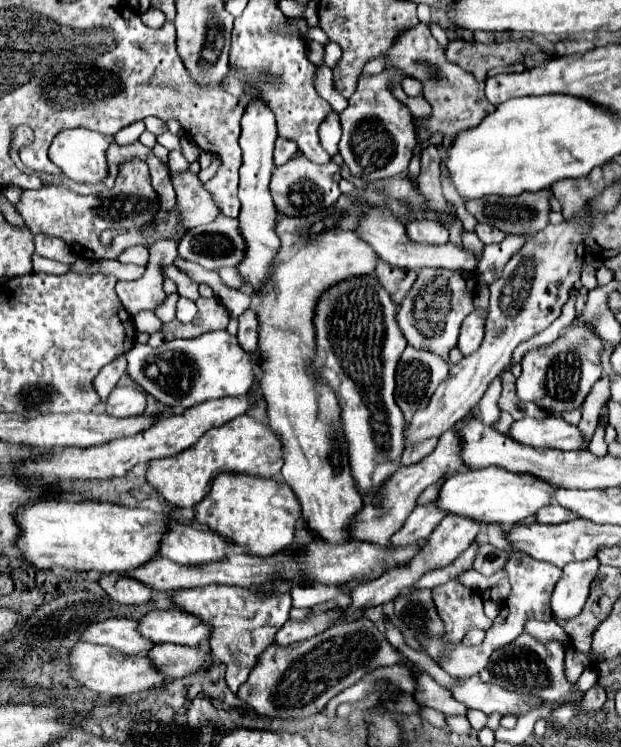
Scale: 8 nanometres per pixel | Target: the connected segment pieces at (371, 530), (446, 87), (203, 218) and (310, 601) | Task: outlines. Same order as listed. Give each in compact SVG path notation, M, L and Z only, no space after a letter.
M449 428L449 432L441 434L435 450L425 460L411 464L411 466L403 466L387 480L387 484L379 496L381 498L379 508L377 508L377 496L375 496L375 502L373 502L373 496L365 496L365 506L351 524L351 528L353 528L351 538L375 542L375 544L389 544L391 536L403 528L409 512L413 512L413 508L417 506L419 494L427 486L435 484L443 474L459 472L459 466L461 466L461 440L457 440L457 432L453 432L453 428Z
M417 24L415 28L401 32L401 36L389 48L387 58L389 58L389 68L401 68L407 76L415 76L423 82L423 96L433 106L431 118L421 120L425 132L417 134L415 150L419 150L421 142L429 140L433 132L443 132L445 136L449 136L449 134L475 128L487 114L495 110L495 106L489 104L489 100L485 100L485 84L477 82L473 74L465 72L457 64L445 60L445 52L431 36L429 24Z
M191 170L171 172L171 182L177 192L177 204L183 216L183 226L191 230L193 226L207 224L217 218L217 206L213 204L213 196L205 192L205 184L199 180L199 174Z
M297 584L291 590L295 608L311 608L313 604L323 604L325 600L333 600L339 608L347 608L351 604L349 594L341 592L337 586L323 584Z

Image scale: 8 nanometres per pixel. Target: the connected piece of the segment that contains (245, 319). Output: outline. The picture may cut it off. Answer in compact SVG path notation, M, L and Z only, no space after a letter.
M245 310L239 318L239 332L237 332L237 340L245 350L255 350L257 342L259 342L259 320L255 310Z

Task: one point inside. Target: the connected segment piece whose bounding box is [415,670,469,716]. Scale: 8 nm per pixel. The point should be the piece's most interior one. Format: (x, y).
(429, 693)

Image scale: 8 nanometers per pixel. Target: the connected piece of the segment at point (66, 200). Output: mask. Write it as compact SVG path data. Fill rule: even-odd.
M129 160L129 162L125 162L125 164L119 166L119 174L117 174L115 186L111 190L105 190L101 194L83 196L83 194L73 192L65 184L45 184L41 190L27 190L27 192L23 192L21 194L21 202L17 204L17 212L23 216L25 226L33 234L43 232L43 234L57 236L57 238L65 240L79 258L83 258L83 260L103 260L103 258L105 260L113 260L121 252L125 252L127 248L115 246L115 240L113 240L113 246L111 248L103 248L99 244L99 234L105 228L125 228L125 232L139 232L141 234L141 228L153 224L155 218L157 218L157 214L161 212L161 200L157 200L157 192L151 186L147 164L143 160Z

